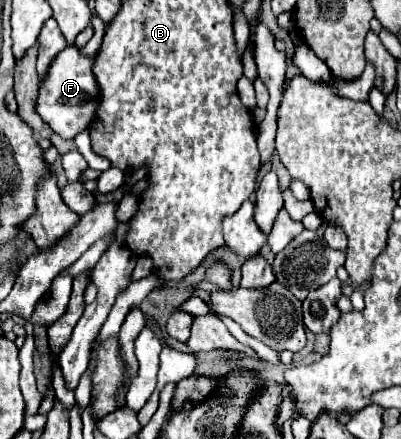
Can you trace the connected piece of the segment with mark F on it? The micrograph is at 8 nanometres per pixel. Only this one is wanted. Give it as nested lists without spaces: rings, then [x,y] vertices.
[[[66,47],[60,51],[60,55],[56,55],[52,67],[48,67],[48,75],[40,81],[36,111],[42,121],[62,139],[72,139],[76,133],[88,129],[94,119],[98,107],[98,85],[92,75],[92,63],[94,59],[82,57],[76,47]]]

